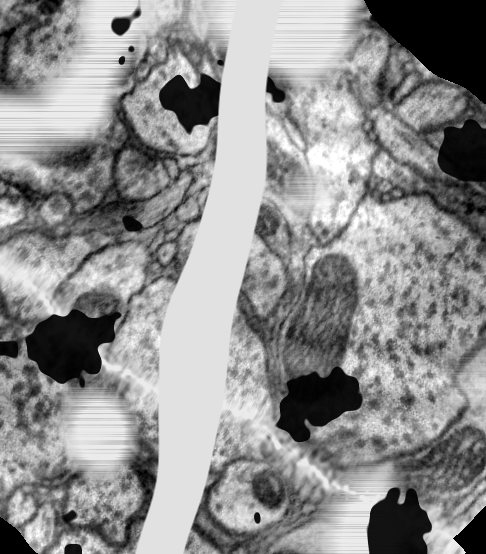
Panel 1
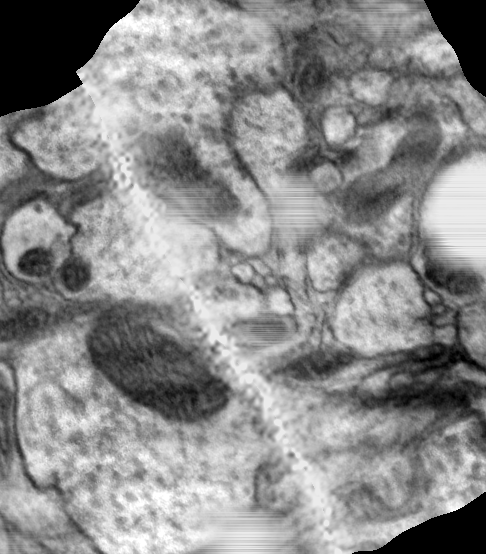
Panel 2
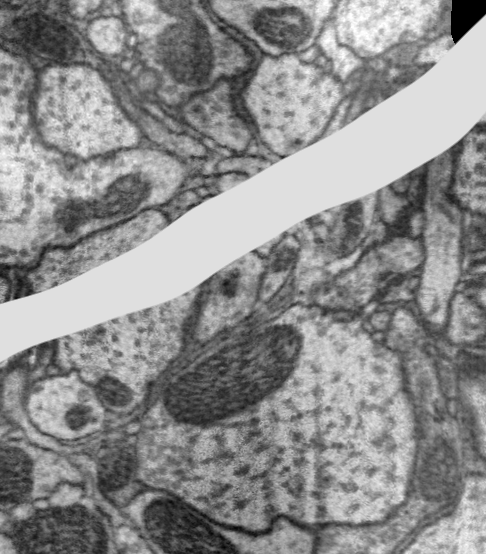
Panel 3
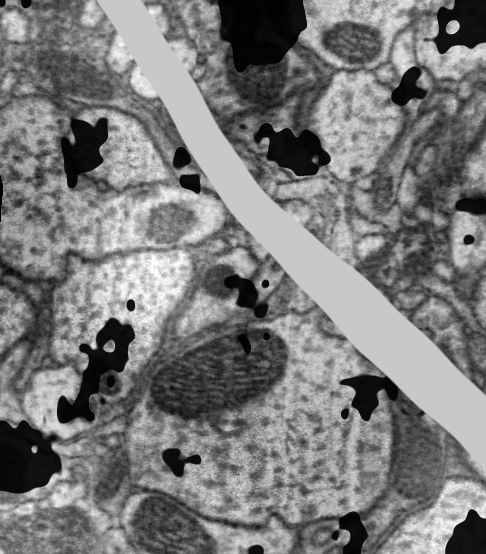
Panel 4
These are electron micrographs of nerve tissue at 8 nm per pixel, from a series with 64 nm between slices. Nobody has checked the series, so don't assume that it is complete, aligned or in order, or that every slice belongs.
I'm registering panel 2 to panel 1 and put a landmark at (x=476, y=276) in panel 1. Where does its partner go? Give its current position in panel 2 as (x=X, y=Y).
(x=149, y=548)

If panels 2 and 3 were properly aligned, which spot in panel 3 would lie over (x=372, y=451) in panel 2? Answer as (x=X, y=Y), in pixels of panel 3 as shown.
(x=446, y=239)

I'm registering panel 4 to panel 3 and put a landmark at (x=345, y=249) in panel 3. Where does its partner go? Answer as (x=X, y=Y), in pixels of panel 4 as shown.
(x=374, y=226)

